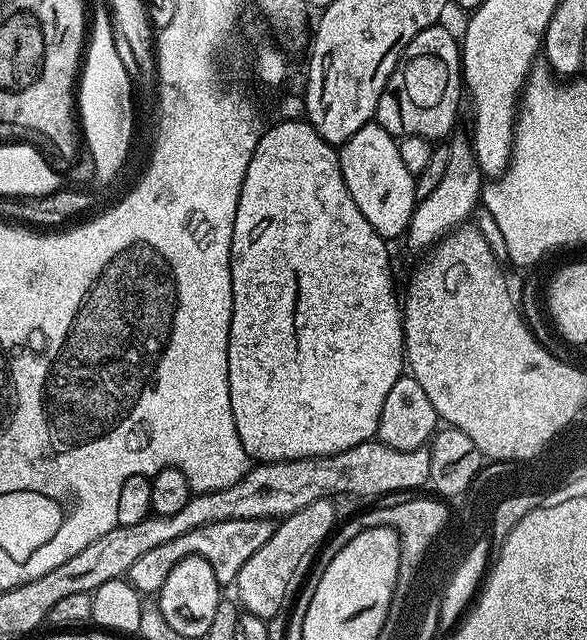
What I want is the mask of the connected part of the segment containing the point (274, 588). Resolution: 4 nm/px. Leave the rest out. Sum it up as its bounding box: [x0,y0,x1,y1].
[235,498,339,620]

